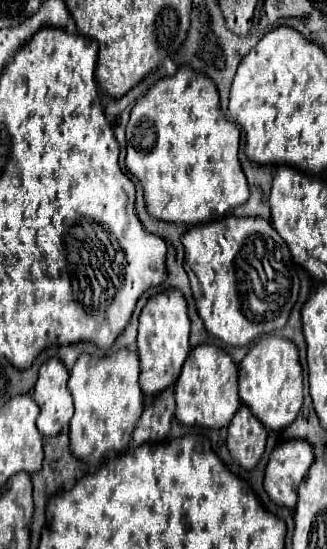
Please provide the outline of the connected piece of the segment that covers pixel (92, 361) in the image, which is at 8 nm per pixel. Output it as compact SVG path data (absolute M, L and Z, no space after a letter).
M125 348L103 358L81 354L71 370L69 390L75 400L75 414L69 432L71 452L91 464L99 464L109 452L123 452L143 412L137 354Z

